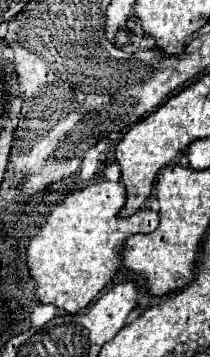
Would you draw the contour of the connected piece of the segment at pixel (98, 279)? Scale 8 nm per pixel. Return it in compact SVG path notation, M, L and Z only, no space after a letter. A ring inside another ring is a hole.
M103 181L73 192L49 213L47 221L27 245L27 267L35 281L35 299L39 303L49 303L75 315L97 297L121 267L119 249L123 241L135 233L157 229L157 211L143 209L127 219L119 219L117 213L123 205L123 183Z

